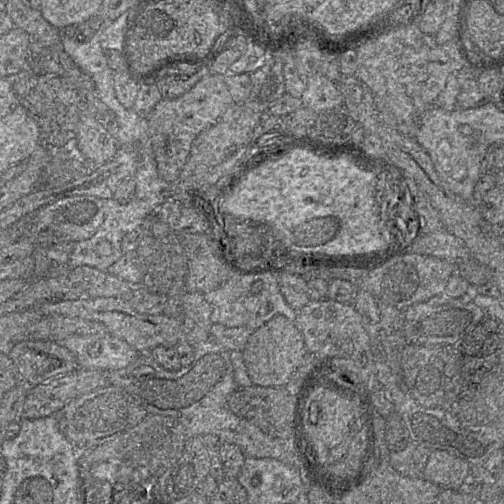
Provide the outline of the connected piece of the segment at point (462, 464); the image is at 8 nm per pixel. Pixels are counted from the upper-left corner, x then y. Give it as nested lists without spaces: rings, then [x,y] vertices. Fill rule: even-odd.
[[[431,450],[427,463],[422,472],[422,478],[437,484],[442,489],[469,489],[473,488],[473,486],[482,485],[482,484],[476,484],[475,481],[472,479],[470,466],[471,465],[468,462],[457,457],[453,453],[449,453],[448,451],[443,451],[443,450]]]

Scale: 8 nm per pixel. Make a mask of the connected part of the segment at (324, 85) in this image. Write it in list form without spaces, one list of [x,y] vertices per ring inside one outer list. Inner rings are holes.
[[[321,73],[305,79],[306,89],[301,96],[303,107],[316,113],[343,106],[343,95],[338,85]]]

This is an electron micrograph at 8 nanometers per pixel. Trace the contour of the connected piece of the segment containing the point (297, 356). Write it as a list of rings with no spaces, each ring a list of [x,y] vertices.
[[[278,315],[254,330],[242,353],[253,384],[264,387],[285,387],[303,364],[307,348],[301,331],[295,322]]]

